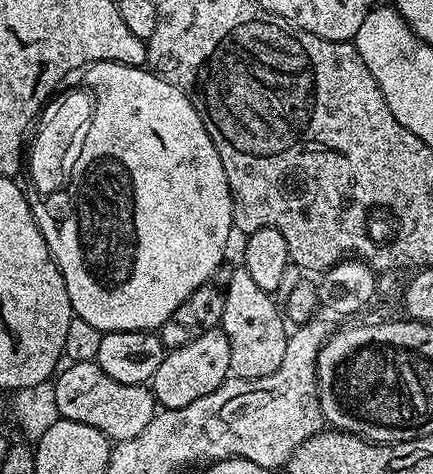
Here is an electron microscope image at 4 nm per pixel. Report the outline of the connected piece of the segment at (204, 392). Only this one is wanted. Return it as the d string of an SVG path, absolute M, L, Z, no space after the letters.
M217 328L206 332L206 336L198 336L198 340L190 340L190 344L182 344L182 348L167 351L158 364L158 372L152 377L150 389L157 403L165 410L186 408L186 404L194 404L194 400L202 400L202 396L210 396L214 388L218 388L230 377L230 340L224 331Z

